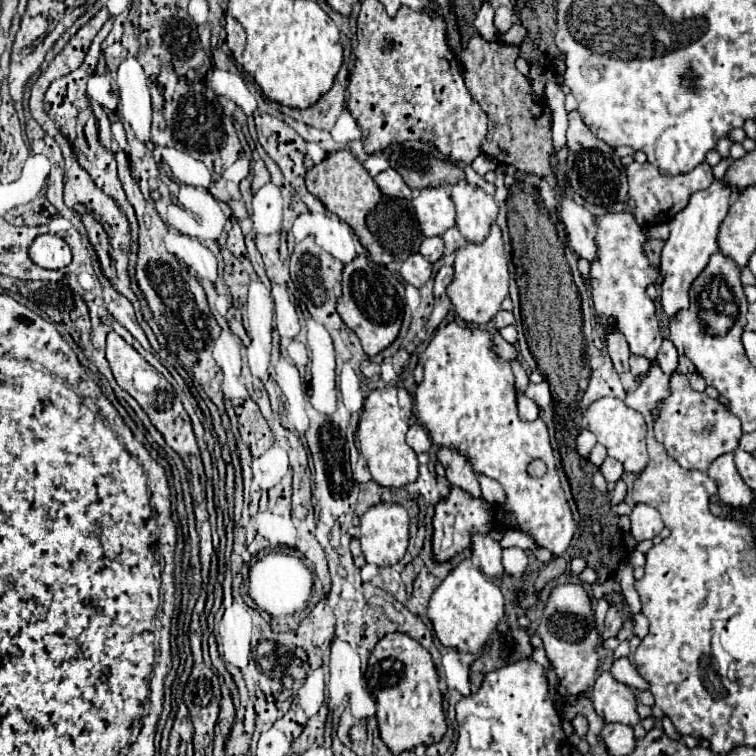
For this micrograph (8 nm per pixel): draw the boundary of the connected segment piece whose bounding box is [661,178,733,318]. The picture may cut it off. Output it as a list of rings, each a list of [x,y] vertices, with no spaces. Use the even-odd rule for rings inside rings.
[[[713,180],[709,188],[693,192],[689,198],[689,204],[677,212],[677,216],[669,222],[669,238],[661,252],[661,274],[665,278],[661,288],[661,302],[665,308],[665,314],[671,318],[681,308],[689,308],[689,286],[699,276],[699,272],[707,266],[709,256],[717,250],[717,232],[727,216],[729,202],[731,202],[733,188],[725,184],[725,180]]]

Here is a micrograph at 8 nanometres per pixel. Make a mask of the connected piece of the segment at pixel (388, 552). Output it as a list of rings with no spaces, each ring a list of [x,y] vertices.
[[[383,502],[373,506],[361,518],[361,550],[369,564],[397,564],[409,542],[409,514],[403,506]]]

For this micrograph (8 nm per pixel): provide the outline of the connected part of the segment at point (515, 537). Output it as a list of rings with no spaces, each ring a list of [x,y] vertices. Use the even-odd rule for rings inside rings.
[[[511,528],[511,530],[505,532],[505,536],[503,536],[503,540],[501,540],[501,546],[503,546],[503,548],[519,546],[519,548],[523,548],[523,550],[535,550],[535,548],[537,548],[535,540],[533,540],[527,532],[521,532],[521,530],[515,530],[515,528]]]

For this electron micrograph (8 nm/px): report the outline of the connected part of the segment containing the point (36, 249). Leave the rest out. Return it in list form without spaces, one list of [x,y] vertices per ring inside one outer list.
[[[55,234],[37,236],[29,248],[29,256],[37,266],[47,270],[59,270],[71,262],[71,250],[67,242]]]

